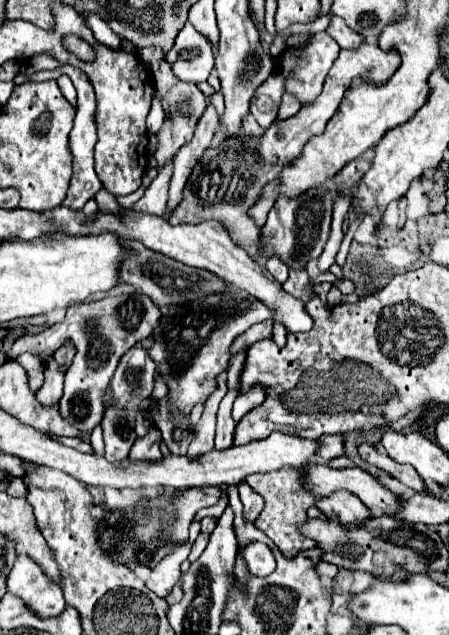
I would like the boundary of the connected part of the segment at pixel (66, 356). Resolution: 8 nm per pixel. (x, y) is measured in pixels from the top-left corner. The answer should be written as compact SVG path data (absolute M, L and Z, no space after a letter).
M66 343L64 347L60 347L60 349L54 353L54 359L56 359L60 365L68 367L68 365L72 363L72 359L74 359L74 353L76 353L74 345L72 345L72 343Z

